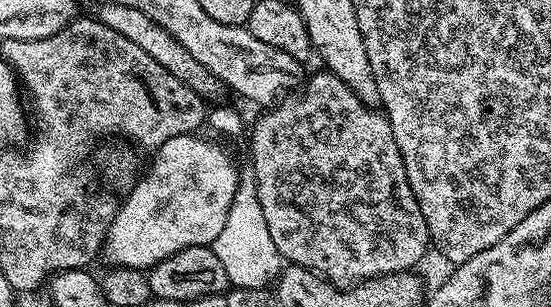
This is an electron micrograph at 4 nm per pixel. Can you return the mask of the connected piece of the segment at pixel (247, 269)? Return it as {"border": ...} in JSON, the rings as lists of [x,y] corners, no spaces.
{"border":[[[249,168],[239,177],[224,231],[213,243],[211,250],[220,258],[235,289],[240,287],[265,289],[281,273],[282,259],[276,244],[272,241],[272,236],[269,235],[268,224],[264,221],[264,212],[261,211],[260,198],[256,191],[254,172]]]}

